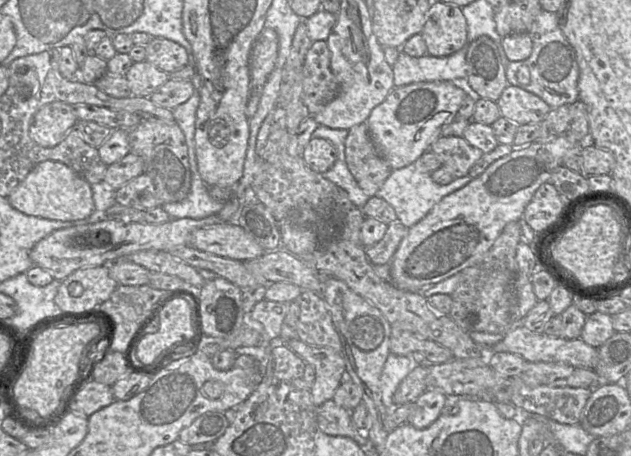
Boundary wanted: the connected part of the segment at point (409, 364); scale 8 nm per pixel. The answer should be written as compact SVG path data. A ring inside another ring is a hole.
M389 353L380 377L382 401L386 408L396 406L393 403L393 395L397 387L417 366L418 364L412 358L412 354L398 356Z

